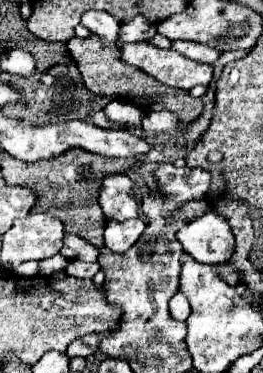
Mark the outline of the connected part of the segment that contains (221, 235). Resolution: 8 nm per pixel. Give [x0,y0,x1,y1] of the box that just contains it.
[176,210,234,266]

